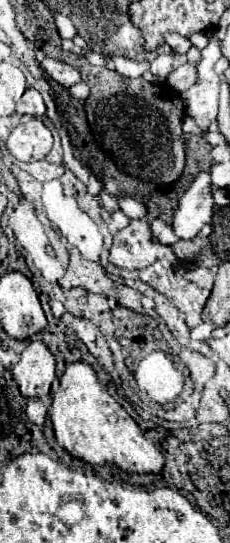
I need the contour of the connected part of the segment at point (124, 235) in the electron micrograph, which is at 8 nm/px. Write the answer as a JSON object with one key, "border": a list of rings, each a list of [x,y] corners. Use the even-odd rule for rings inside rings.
{"border":[[[143,218],[129,220],[129,226],[113,236],[109,262],[117,268],[143,270],[157,260],[175,260],[171,246],[157,242],[151,236],[151,228]]]}

